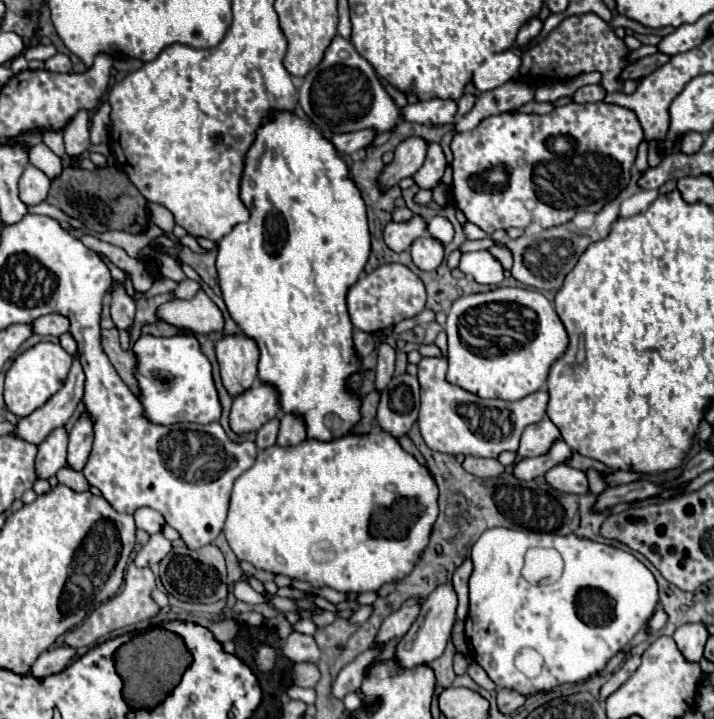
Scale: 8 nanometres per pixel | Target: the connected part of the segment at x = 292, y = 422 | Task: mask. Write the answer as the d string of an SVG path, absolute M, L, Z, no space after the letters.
M282 414L280 416L280 432L278 432L278 446L294 446L306 440L306 424L304 418L298 414Z

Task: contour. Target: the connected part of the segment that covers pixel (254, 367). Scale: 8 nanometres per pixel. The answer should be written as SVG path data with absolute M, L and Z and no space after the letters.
M238 332L222 336L214 344L214 350L220 364L224 388L230 392L230 396L246 392L258 378L258 344Z

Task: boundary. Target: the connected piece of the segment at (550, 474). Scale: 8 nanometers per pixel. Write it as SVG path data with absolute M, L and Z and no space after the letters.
M554 466L544 474L546 482L560 492L566 494L588 494L588 478L584 472L572 468L572 466Z

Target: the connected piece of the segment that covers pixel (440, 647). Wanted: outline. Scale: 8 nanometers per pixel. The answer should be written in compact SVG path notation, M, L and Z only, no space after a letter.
M452 582L440 584L422 604L420 616L416 618L416 622L412 624L412 628L404 634L404 638L400 638L398 648L396 648L396 658L400 660L400 664L404 668L412 668L412 666L420 666L420 664L428 664L432 660L436 660L438 656L442 656L450 634L452 634L452 626L456 622L456 606L458 606L458 598L456 598L456 590L452 590Z

